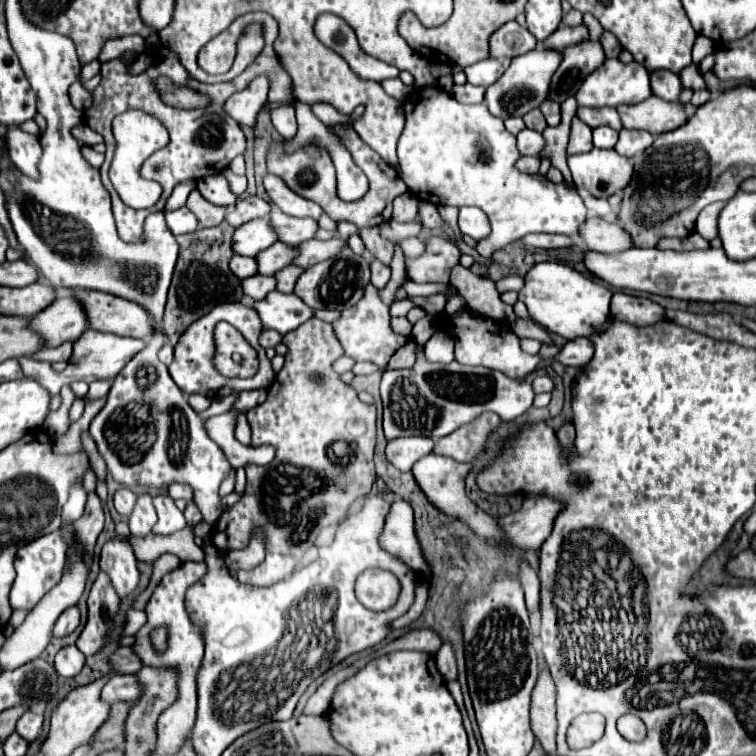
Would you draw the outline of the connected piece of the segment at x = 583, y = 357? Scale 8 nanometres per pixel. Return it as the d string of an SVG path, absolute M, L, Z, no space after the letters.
M575 338L575 340L569 340L559 356L557 356L557 362L565 364L565 366L572 366L575 368L581 368L593 358L593 342L591 338Z

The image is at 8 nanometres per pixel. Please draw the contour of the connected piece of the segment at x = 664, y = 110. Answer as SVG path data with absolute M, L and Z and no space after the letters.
M649 96L647 100L635 104L635 106L619 106L617 108L621 122L625 128L639 128L647 130L653 136L665 134L669 130L675 130L683 126L689 118L687 106L677 102L665 102L661 98Z

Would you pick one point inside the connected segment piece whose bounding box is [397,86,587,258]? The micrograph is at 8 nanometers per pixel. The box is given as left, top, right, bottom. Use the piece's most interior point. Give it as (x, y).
(450, 153)

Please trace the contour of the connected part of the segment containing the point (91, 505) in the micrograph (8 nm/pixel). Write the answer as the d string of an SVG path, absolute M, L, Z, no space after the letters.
M89 492L85 512L75 522L75 534L77 534L77 540L83 544L87 560L91 560L93 556L93 546L101 530L103 530L103 504L95 492Z

